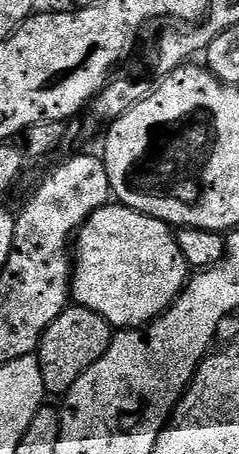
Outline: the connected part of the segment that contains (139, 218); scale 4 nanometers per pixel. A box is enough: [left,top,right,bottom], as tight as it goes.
[73,202,189,330]

